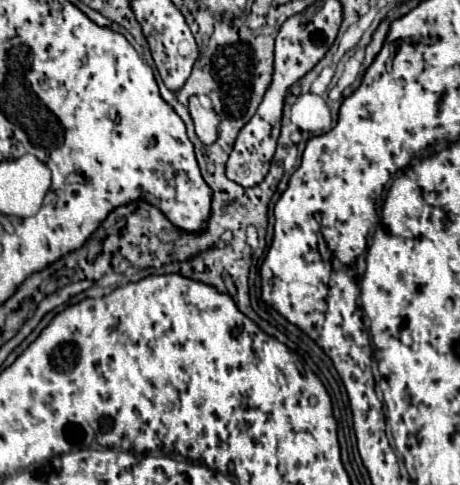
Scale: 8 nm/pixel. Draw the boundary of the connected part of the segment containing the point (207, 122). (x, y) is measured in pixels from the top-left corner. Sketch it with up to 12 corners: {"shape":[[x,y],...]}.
{"shape":[[189,99],[189,113],[195,131],[205,145],[217,139],[219,117]]}

